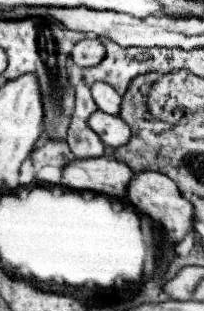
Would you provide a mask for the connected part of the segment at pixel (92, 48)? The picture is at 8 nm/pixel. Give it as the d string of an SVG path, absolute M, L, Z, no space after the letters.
M82 39L74 45L72 49L72 59L76 65L80 67L94 67L102 61L102 57L106 57L106 47L102 45L102 41L96 39Z

